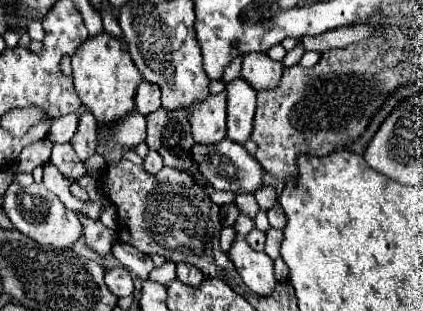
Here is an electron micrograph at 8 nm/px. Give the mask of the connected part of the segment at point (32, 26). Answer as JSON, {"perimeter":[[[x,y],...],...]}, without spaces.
{"perimeter":[[[28,21],[28,23],[24,23],[24,31],[34,41],[42,41],[44,39],[44,29],[42,29],[42,23],[40,21]]]}

